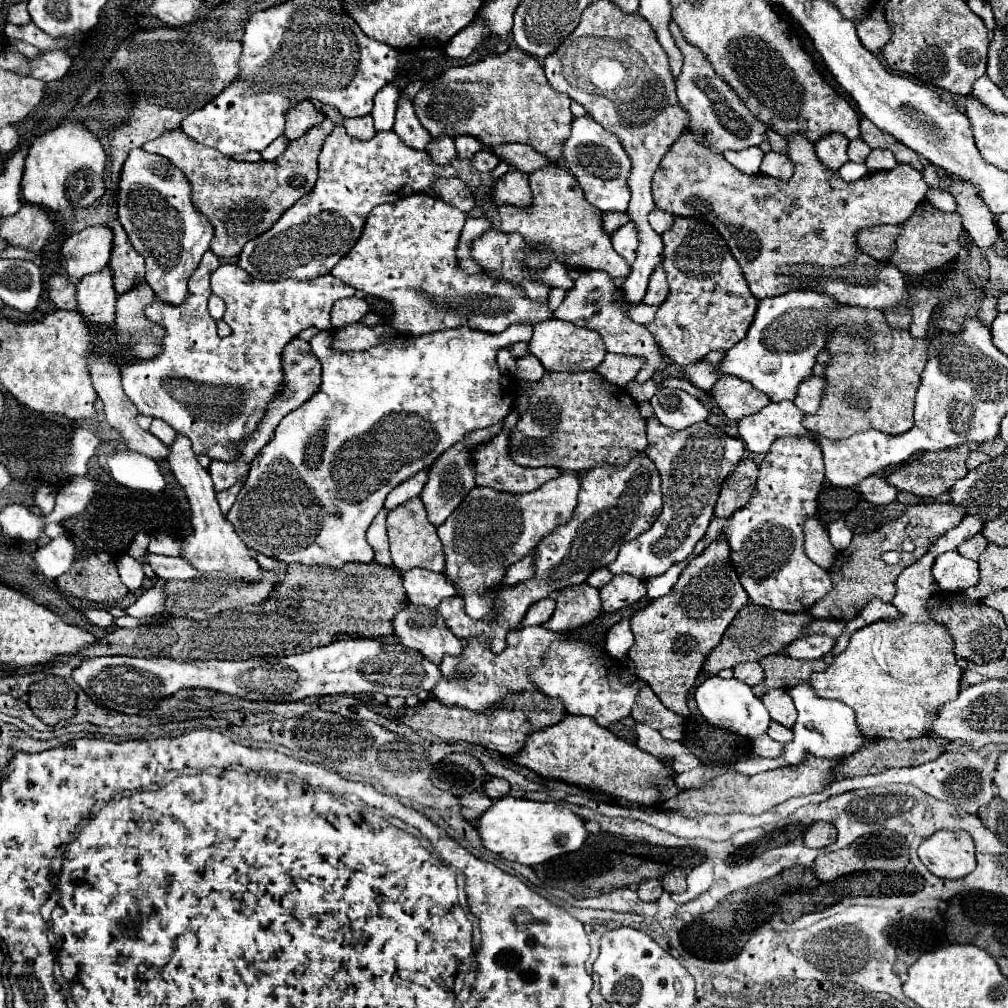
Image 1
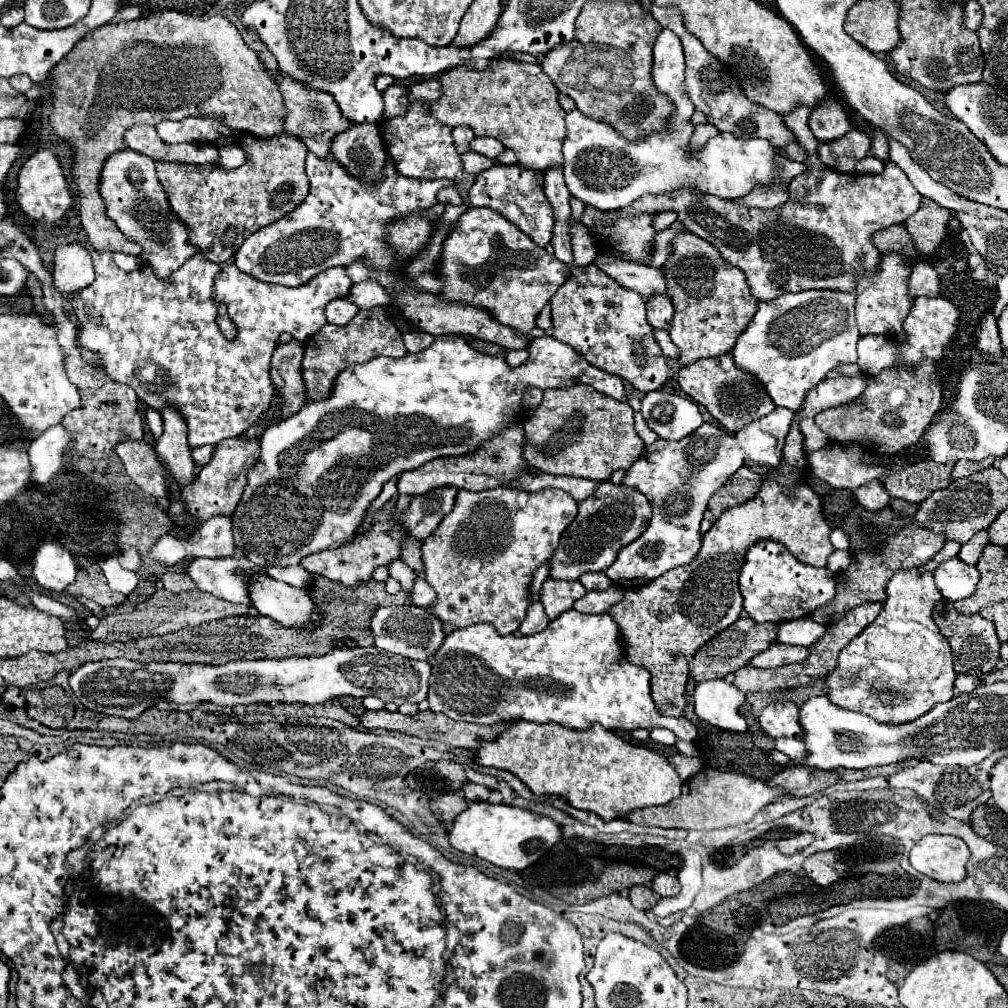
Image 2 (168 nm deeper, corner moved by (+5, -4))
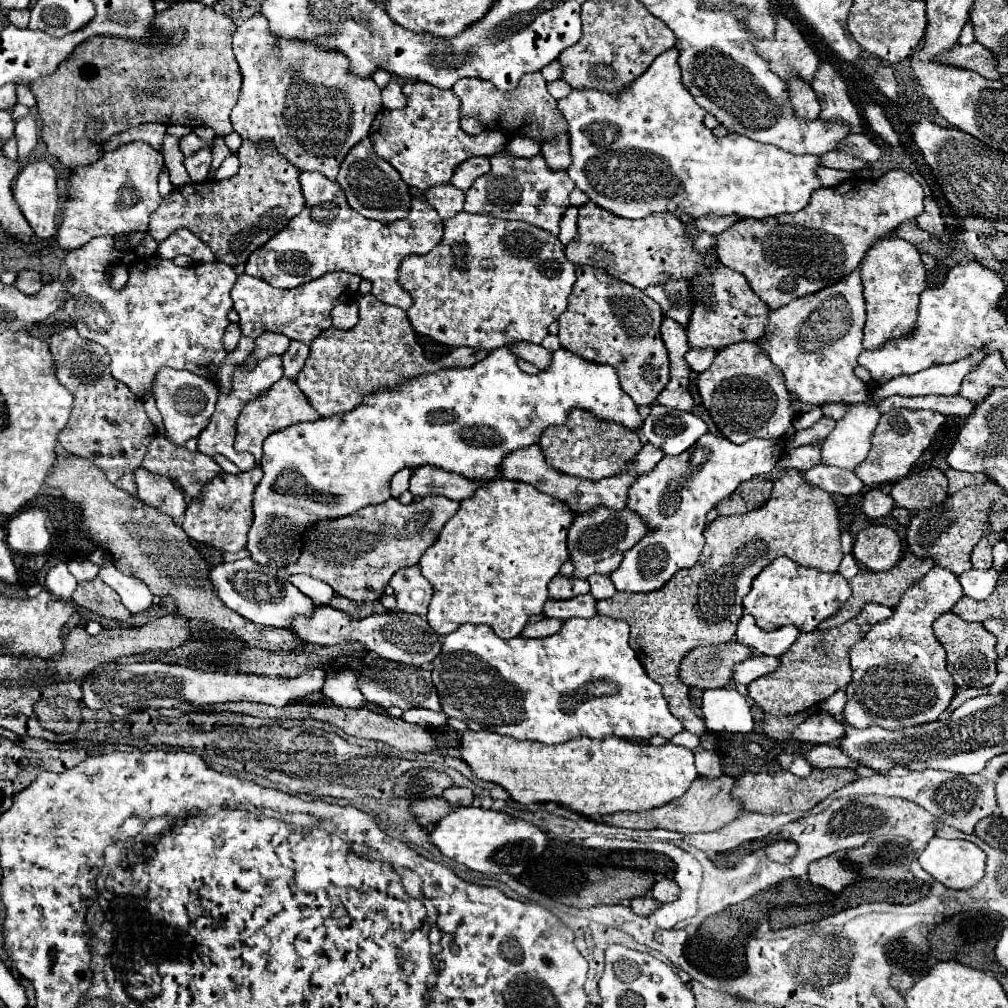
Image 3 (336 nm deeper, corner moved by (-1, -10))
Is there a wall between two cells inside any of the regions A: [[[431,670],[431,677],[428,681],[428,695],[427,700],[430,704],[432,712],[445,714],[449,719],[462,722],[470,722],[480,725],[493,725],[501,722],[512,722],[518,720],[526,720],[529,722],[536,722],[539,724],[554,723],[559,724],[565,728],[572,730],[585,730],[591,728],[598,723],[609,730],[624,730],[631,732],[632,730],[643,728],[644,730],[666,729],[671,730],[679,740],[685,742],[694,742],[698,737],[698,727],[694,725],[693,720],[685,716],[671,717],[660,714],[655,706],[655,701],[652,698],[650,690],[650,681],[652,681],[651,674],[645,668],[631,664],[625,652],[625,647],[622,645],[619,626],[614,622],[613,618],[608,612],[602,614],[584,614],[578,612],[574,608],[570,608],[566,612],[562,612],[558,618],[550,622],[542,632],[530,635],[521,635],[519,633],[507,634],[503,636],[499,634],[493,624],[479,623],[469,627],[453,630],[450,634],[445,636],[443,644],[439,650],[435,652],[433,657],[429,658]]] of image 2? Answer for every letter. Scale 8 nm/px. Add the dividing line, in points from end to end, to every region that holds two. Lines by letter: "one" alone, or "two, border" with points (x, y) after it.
A: one

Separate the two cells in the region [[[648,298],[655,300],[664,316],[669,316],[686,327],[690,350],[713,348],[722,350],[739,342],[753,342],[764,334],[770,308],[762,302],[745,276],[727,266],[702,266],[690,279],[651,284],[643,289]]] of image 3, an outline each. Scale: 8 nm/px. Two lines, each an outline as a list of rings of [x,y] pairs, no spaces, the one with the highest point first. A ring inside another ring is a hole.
[[[702,266],[688,281],[689,293],[694,301],[691,316],[686,326],[690,350],[713,348],[722,350],[739,342],[753,342],[764,334],[770,308],[762,302],[745,276],[727,266]]]
[[[686,279],[651,284],[643,289],[643,293],[659,304],[664,316],[673,318],[684,327],[687,326],[694,301]]]

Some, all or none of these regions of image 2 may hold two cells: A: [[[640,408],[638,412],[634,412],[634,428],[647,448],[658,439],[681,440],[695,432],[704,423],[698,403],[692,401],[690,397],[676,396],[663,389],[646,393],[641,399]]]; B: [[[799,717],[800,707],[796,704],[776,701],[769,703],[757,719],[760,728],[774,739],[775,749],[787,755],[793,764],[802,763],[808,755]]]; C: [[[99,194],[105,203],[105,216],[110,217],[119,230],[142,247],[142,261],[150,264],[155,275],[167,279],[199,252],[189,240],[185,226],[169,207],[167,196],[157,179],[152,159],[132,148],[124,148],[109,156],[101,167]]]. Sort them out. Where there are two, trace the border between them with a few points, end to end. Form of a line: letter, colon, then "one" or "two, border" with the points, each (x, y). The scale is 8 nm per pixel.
A: two, border (639, 411), (646, 425), (658, 438)
B: two, border (801, 738), (782, 736), (774, 739)
C: one

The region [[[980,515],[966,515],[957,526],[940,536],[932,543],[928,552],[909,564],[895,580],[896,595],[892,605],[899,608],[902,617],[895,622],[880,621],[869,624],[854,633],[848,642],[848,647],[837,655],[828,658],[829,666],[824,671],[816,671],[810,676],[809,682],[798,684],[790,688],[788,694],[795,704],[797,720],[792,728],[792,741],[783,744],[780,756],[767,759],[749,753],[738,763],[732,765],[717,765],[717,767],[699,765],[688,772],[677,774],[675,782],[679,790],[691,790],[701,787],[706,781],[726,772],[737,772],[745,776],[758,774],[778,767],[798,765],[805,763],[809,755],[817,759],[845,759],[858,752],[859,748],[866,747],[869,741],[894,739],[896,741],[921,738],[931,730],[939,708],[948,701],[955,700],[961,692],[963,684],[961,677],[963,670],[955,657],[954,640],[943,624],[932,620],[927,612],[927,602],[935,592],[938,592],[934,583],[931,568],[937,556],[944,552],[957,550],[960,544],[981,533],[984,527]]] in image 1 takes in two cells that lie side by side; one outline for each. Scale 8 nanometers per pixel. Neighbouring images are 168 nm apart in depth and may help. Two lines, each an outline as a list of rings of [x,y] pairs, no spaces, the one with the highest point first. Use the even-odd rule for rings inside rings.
[[[966,515],[957,526],[936,539],[924,556],[921,556],[914,564],[909,564],[896,577],[896,595],[891,603],[900,609],[902,617],[895,622],[880,621],[869,624],[867,627],[852,633],[848,647],[841,654],[828,658],[828,668],[824,671],[816,671],[810,676],[809,684],[816,695],[821,696],[821,698],[838,700],[852,709],[862,737],[869,741],[888,738],[902,741],[927,735],[936,714],[939,713],[939,708],[947,704],[948,701],[955,700],[958,693],[961,692],[963,670],[958,665],[957,657],[953,652],[954,640],[947,628],[932,620],[927,612],[928,599],[935,592],[938,592],[937,584],[932,578],[931,568],[937,556],[944,554],[944,552],[957,550],[960,544],[981,533],[984,523],[985,521],[980,515]]]
[[[809,682],[798,684],[794,688],[787,690],[795,704],[797,720],[792,728],[792,741],[783,744],[780,756],[767,759],[749,753],[738,763],[732,765],[717,765],[717,767],[699,765],[688,772],[677,774],[675,782],[679,790],[691,790],[701,787],[706,781],[712,780],[715,776],[726,772],[737,772],[745,776],[758,774],[778,767],[798,765],[805,763],[809,755],[817,759],[845,759],[858,752],[859,748],[866,747],[869,740],[862,737],[860,729],[857,727],[855,714],[849,706],[838,700],[821,698],[812,691]]]

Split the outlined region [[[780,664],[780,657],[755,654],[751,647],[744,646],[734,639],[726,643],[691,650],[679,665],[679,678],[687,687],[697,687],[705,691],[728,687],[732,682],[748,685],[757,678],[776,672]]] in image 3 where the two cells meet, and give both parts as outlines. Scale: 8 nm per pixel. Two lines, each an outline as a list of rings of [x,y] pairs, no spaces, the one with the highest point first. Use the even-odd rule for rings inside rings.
[[[738,640],[695,648],[679,665],[679,678],[687,687],[717,689],[731,686],[735,665],[754,656],[749,646]]]
[[[754,654],[739,665],[735,665],[733,682],[748,685],[771,672],[776,672],[781,664],[780,657],[766,656],[766,654]]]

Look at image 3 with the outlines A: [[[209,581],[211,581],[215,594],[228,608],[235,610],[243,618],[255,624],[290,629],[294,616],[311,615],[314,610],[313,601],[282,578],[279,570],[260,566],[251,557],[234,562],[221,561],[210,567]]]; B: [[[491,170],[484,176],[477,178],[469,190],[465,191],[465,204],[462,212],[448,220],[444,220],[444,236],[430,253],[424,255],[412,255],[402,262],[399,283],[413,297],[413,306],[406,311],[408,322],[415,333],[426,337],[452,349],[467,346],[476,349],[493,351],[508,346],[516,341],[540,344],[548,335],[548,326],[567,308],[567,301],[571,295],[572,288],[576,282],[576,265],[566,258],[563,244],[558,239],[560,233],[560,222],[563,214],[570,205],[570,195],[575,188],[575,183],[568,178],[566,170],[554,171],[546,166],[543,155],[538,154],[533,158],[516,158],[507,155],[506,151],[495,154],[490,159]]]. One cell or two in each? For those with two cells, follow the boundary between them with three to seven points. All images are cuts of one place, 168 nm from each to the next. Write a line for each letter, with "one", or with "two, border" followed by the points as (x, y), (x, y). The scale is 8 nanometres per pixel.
A: one
B: two, border (463, 211), (489, 213), (503, 219), (526, 221), (557, 237)

